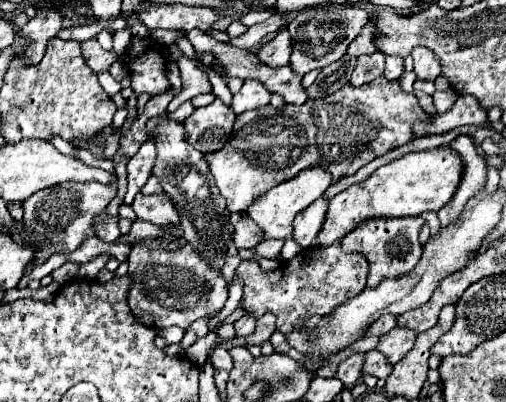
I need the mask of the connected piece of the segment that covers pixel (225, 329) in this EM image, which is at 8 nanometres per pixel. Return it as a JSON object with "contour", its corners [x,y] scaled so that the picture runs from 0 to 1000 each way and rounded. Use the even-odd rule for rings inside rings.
{"contour":[[[445,806],[445,808],[439,808],[437,813],[433,813],[429,821],[427,821],[427,828],[431,833],[431,848],[429,848],[429,856],[419,866],[419,871],[415,871],[413,876],[413,883],[411,883],[411,891],[409,891],[409,900],[417,903],[417,881],[421,878],[421,871],[427,866],[427,861],[431,858],[431,853],[435,853],[439,846],[443,843],[460,843],[464,838],[464,818],[462,818],[462,808],[460,806]]]}

